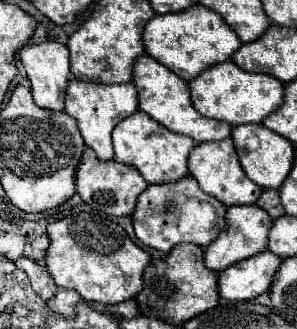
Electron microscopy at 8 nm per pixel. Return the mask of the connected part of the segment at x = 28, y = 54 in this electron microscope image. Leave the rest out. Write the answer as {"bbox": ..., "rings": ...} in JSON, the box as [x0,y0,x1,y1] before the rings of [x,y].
{"bbox":[20,42,70,110],"rings":[[[58,42],[24,46],[20,62],[30,80],[34,102],[48,110],[64,110],[64,94],[70,76],[68,48]]]}

